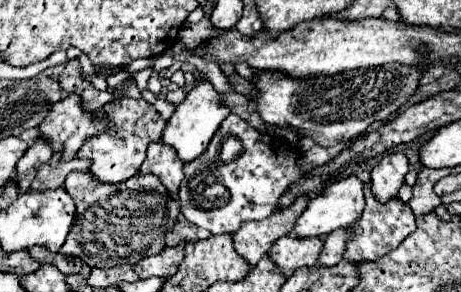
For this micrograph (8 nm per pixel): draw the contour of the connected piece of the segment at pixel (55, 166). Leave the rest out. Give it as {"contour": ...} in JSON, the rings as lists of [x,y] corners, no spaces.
{"contour":[[[58,151],[52,155],[52,159],[48,163],[44,163],[34,181],[32,181],[32,189],[58,189],[62,187],[66,175],[70,171],[88,171],[90,169],[90,159],[72,159],[72,161],[64,161],[62,155],[58,155]]]}

